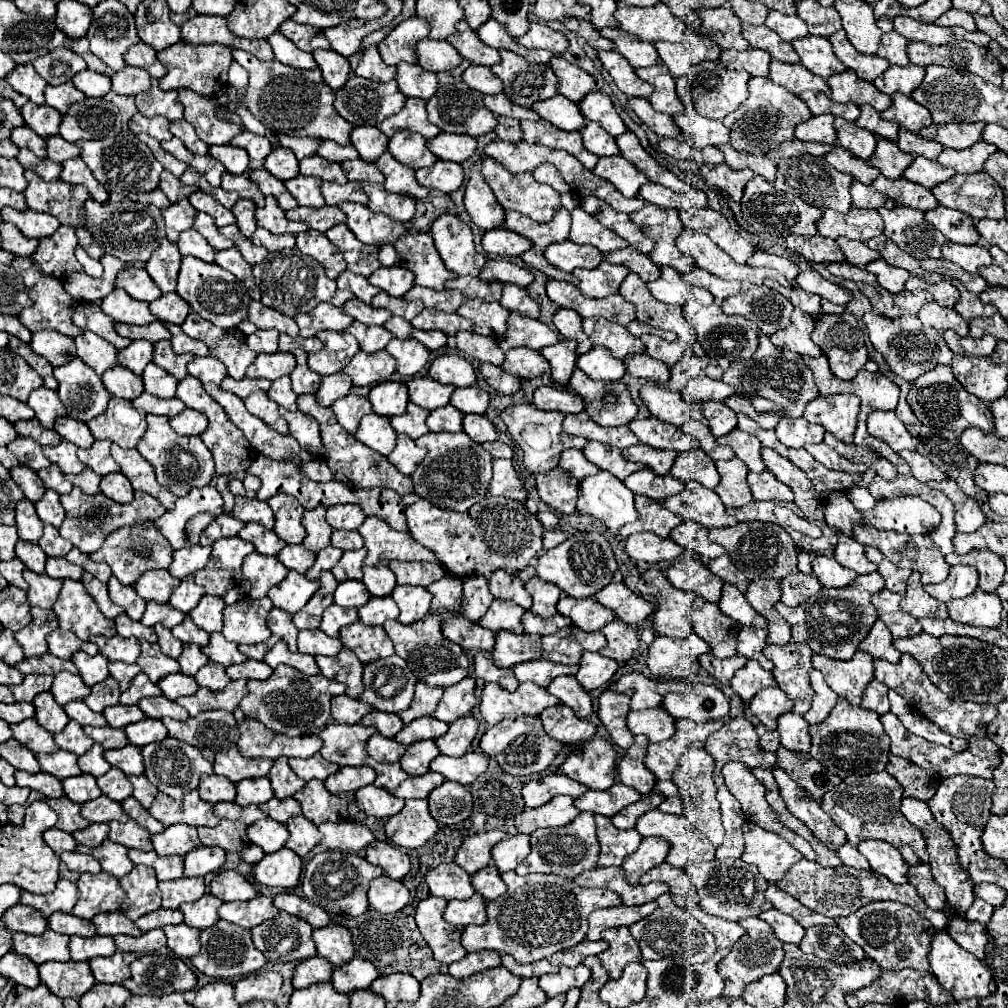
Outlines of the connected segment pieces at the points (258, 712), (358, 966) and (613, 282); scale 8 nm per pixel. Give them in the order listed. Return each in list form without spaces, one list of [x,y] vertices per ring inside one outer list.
[[[278,665],[270,675],[270,679],[264,679],[264,681],[252,679],[248,681],[246,689],[248,689],[248,695],[240,701],[240,709],[244,711],[244,715],[252,715],[264,721],[264,725],[276,733],[298,737],[298,735],[310,735],[328,723],[330,699],[334,695],[342,695],[346,687],[342,683],[326,679],[324,675],[310,677],[288,665]]]
[[[350,959],[342,967],[334,969],[332,985],[340,993],[352,993],[356,989],[368,989],[370,983],[378,977],[378,969],[374,963],[366,959]]]
[[[602,261],[596,269],[576,269],[574,275],[578,277],[578,289],[588,299],[600,299],[610,297],[618,293],[620,283],[628,275],[628,267],[624,265],[612,265],[608,261]]]

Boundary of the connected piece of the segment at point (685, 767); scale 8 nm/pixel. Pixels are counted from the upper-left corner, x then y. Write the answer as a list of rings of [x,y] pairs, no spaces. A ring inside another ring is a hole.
[[[688,749],[680,761],[676,771],[672,771],[672,781],[676,783],[682,803],[684,803],[684,815],[688,817],[688,821],[702,833],[706,835],[712,845],[720,847],[720,843],[724,841],[724,827],[720,821],[720,805],[716,801],[716,785],[714,785],[714,759],[704,751],[704,749]]]

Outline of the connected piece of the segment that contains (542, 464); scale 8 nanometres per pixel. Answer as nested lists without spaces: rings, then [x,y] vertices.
[[[512,405],[506,407],[500,413],[504,425],[508,427],[510,435],[514,437],[514,441],[520,445],[522,453],[524,453],[524,465],[530,473],[540,473],[540,471],[550,471],[558,465],[560,453],[564,449],[582,449],[586,445],[586,439],[582,437],[574,437],[574,435],[566,435],[562,431],[562,421],[564,421],[564,413],[560,411],[540,411],[534,405]]]

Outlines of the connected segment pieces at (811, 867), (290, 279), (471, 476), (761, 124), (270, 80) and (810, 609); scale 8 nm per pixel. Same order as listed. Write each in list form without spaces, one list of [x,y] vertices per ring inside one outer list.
[[[802,859],[796,865],[792,865],[788,875],[784,875],[784,879],[776,881],[776,885],[778,885],[778,889],[786,891],[794,899],[798,899],[802,905],[806,905],[808,909],[812,909],[816,913],[822,913],[826,917],[832,917],[832,919],[838,919],[842,915],[850,915],[866,903],[890,899],[890,901],[898,901],[898,903],[914,907],[936,929],[946,929],[946,923],[948,923],[944,911],[932,910],[926,906],[914,885],[910,885],[910,883],[896,885],[890,879],[884,879],[884,875],[874,873],[872,869],[860,871],[860,869],[854,869],[854,867],[848,867],[848,865],[840,865],[838,869],[826,869],[826,867],[820,867],[814,861]]]
[[[284,249],[284,251],[274,251],[268,255],[268,259],[264,259],[264,263],[254,265],[254,277],[256,277],[256,285],[260,287],[262,293],[262,303],[266,307],[274,307],[276,311],[294,317],[298,313],[308,313],[312,311],[318,303],[326,301],[332,303],[334,307],[342,307],[342,303],[346,303],[352,297],[352,291],[340,291],[336,287],[336,281],[326,277],[326,271],[320,263],[316,263],[316,259],[300,255],[300,251],[294,249]]]
[[[464,431],[428,433],[416,439],[416,445],[426,449],[424,461],[412,473],[414,493],[418,497],[428,499],[440,509],[464,513],[488,493],[488,485],[492,479],[492,457],[480,443],[474,443]]]
[[[752,77],[748,81],[748,99],[724,119],[724,125],[730,129],[730,145],[734,149],[752,155],[768,155],[780,143],[792,141],[794,127],[802,121],[808,121],[810,117],[812,113],[800,97],[792,95],[790,91],[784,91],[784,87],[772,83],[770,79]]]
[[[240,49],[234,51],[234,59],[250,73],[244,103],[268,131],[294,137],[316,137],[322,141],[330,139],[338,145],[350,145],[352,125],[336,113],[332,105],[334,91],[324,83],[320,69],[304,71],[276,61],[260,61],[252,53]]]
[[[874,571],[868,575],[858,575],[852,581],[852,585],[842,589],[822,587],[818,595],[812,595],[798,607],[788,607],[784,603],[778,603],[776,611],[790,623],[792,639],[796,643],[808,645],[818,655],[848,661],[856,653],[858,643],[870,633],[874,621],[878,619],[876,609],[870,603],[870,597],[880,589],[884,589],[884,579]]]

